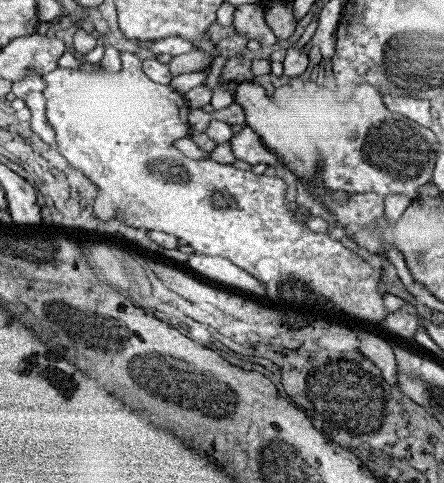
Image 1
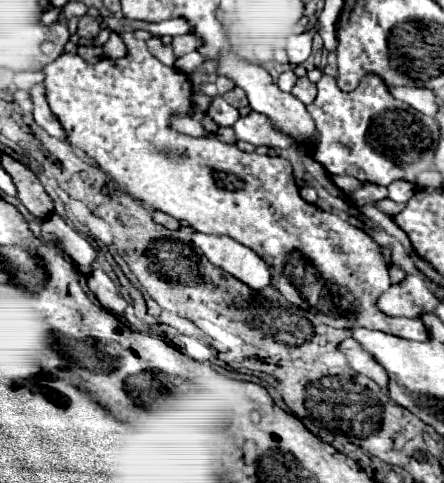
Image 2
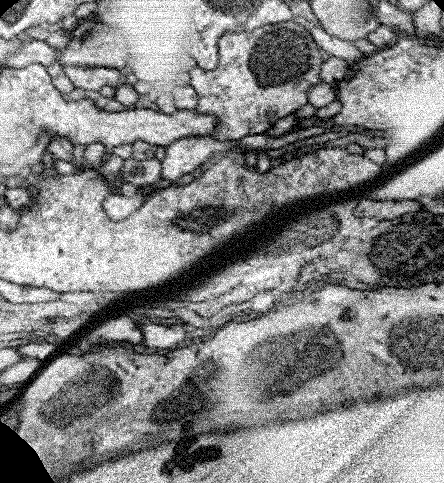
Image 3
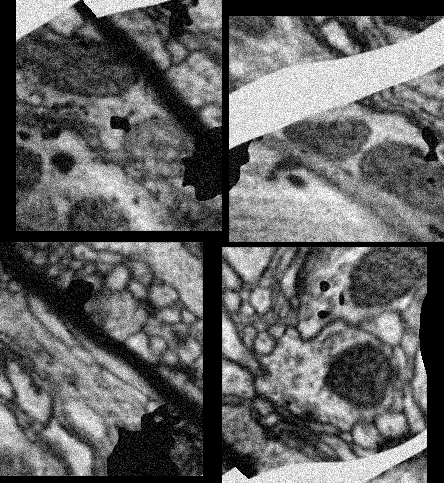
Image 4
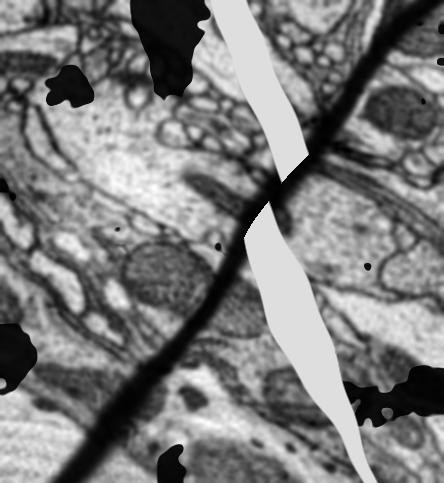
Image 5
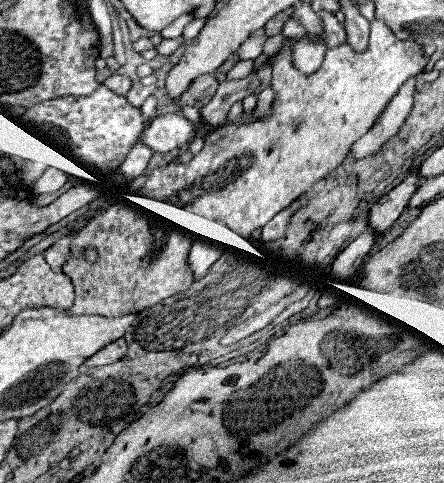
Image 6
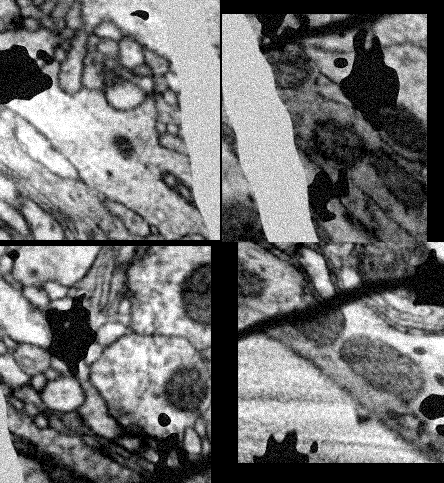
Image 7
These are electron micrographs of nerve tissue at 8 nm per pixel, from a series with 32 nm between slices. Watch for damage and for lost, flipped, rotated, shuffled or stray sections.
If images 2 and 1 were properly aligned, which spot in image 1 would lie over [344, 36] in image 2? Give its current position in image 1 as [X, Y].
[341, 47]

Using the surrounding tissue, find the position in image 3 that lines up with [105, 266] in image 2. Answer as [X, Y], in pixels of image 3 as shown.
[142, 319]

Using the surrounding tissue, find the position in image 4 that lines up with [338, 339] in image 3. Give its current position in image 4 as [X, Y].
[40, 173]

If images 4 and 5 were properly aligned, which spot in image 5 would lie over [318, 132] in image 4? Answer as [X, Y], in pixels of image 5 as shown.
[70, 376]

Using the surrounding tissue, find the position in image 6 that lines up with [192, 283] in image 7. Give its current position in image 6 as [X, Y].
[27, 52]

